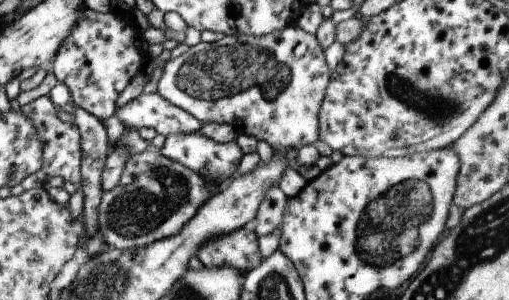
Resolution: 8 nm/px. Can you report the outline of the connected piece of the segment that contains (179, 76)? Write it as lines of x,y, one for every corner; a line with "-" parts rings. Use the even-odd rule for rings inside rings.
295,24
268,35
222,36
212,42
199,42
161,64
161,76
156,83
157,94
189,113
202,123
226,123
238,134
252,135
268,143
272,151
316,144
318,141
318,109
322,105
330,70
324,61
322,48
314,34
308,34

